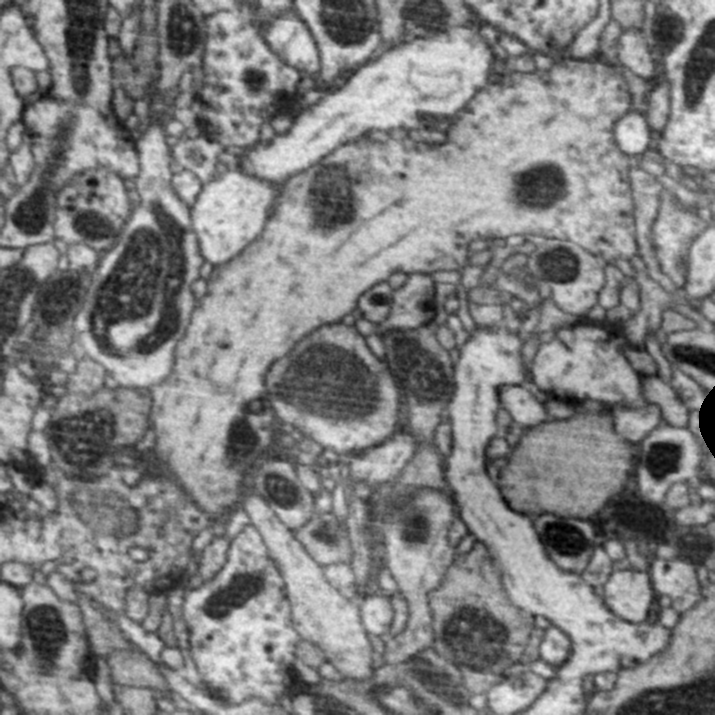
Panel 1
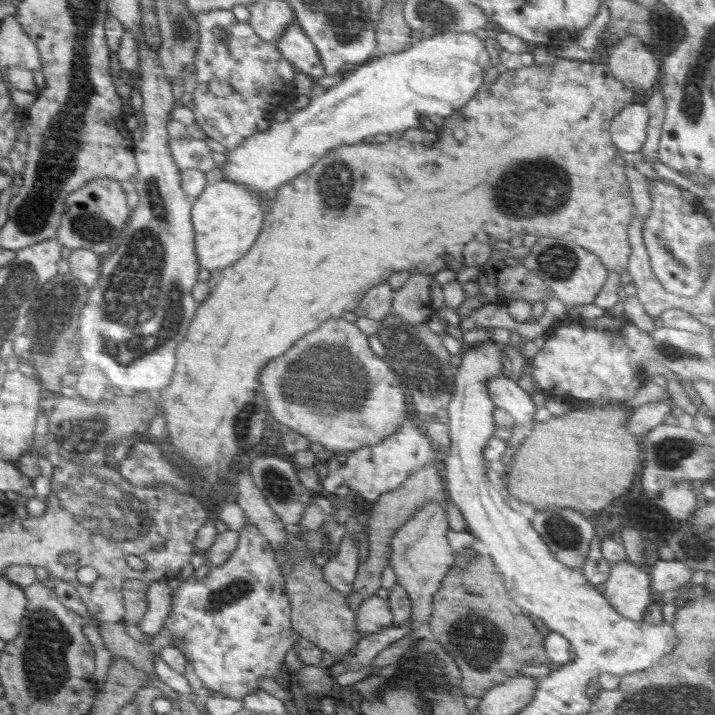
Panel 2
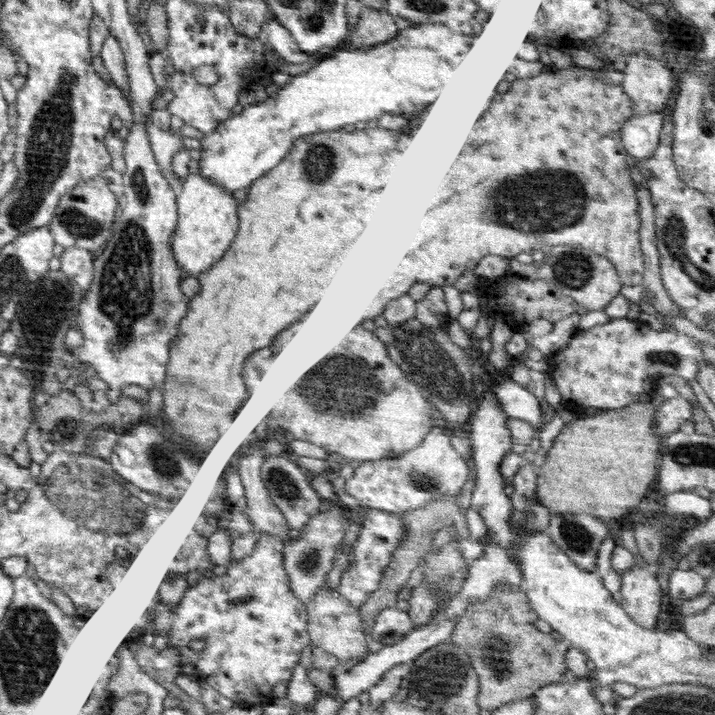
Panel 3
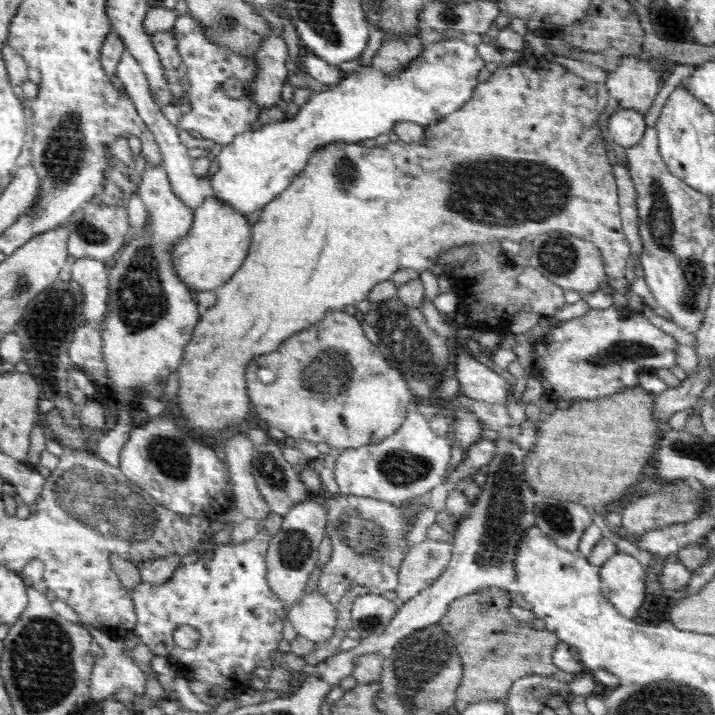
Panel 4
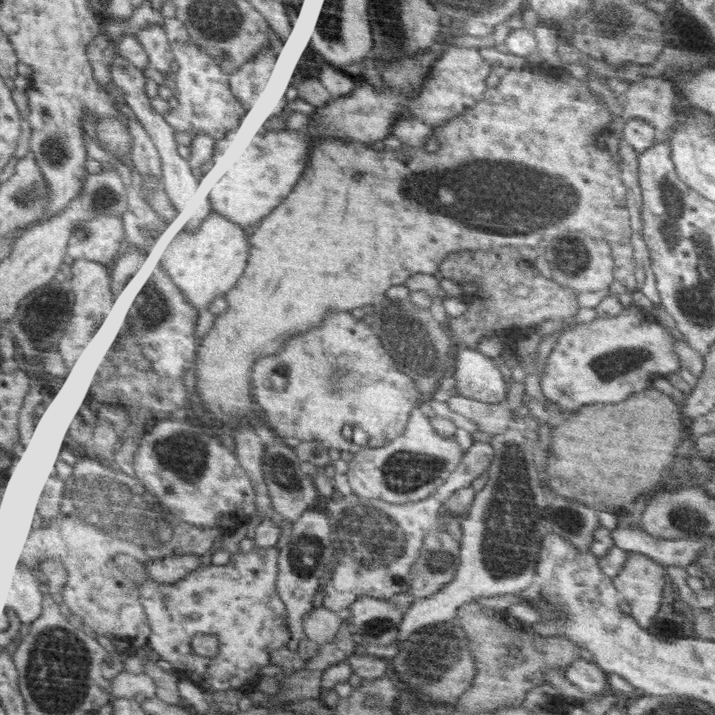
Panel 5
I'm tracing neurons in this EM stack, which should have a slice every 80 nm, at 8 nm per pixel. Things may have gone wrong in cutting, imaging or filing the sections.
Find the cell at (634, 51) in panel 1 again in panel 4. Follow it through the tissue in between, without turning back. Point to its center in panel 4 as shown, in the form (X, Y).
(634, 84)

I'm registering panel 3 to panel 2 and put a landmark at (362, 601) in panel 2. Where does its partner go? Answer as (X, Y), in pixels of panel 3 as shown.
(381, 613)

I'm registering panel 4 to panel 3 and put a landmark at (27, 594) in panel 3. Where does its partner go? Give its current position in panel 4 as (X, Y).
(41, 603)

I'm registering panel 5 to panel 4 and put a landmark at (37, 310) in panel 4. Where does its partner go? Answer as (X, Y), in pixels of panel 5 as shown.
(32, 307)

